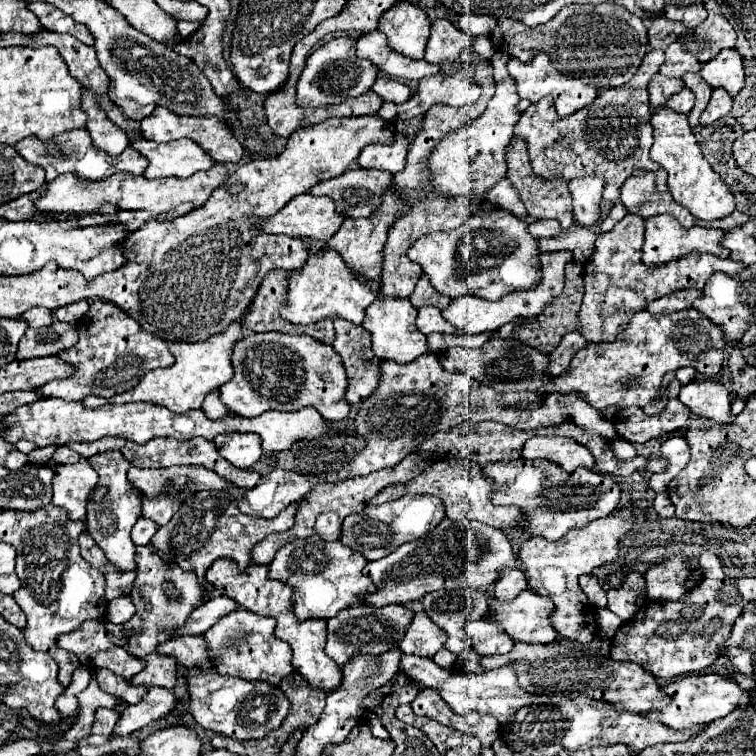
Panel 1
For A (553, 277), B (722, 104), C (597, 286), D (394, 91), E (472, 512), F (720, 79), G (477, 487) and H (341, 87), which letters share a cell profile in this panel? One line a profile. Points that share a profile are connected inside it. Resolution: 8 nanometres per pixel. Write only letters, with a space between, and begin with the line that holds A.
A
B
C
D
E G
F
H

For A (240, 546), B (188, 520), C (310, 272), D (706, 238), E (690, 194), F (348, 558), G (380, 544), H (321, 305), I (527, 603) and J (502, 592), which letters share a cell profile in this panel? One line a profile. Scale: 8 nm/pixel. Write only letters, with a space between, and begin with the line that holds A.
A B
C H
D
E
F
G
I
J

